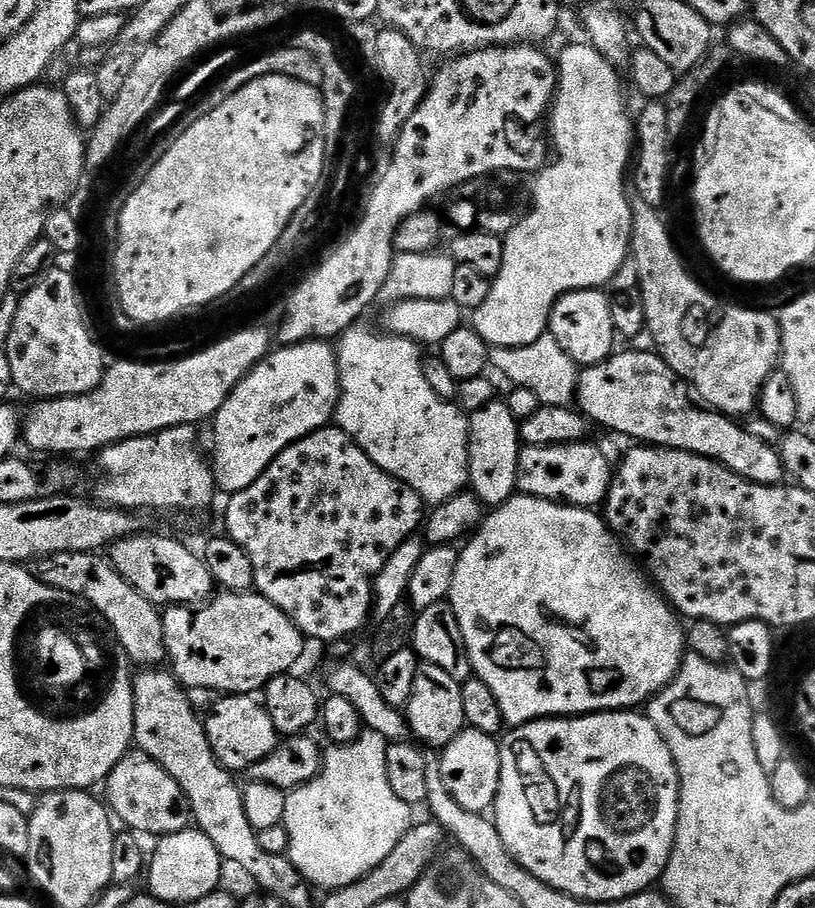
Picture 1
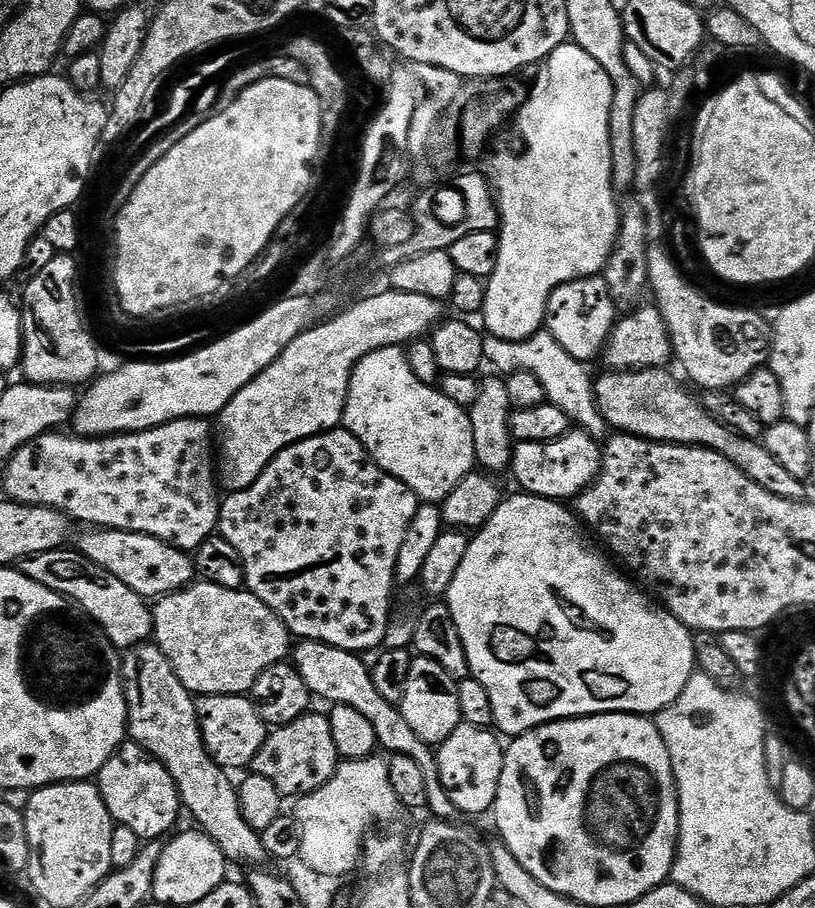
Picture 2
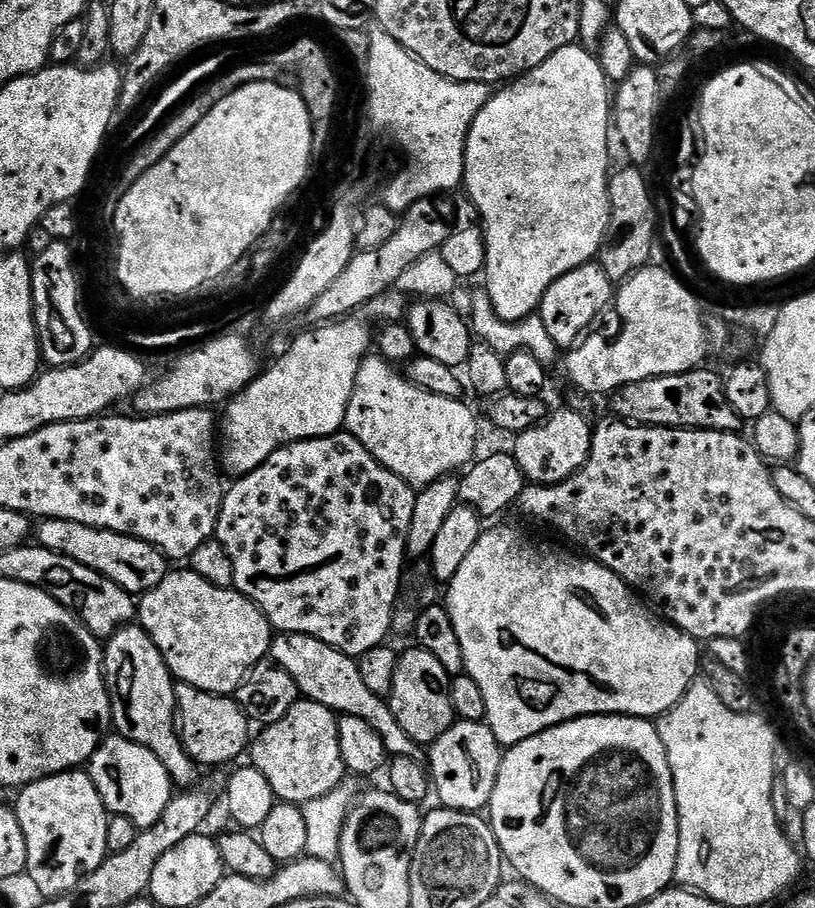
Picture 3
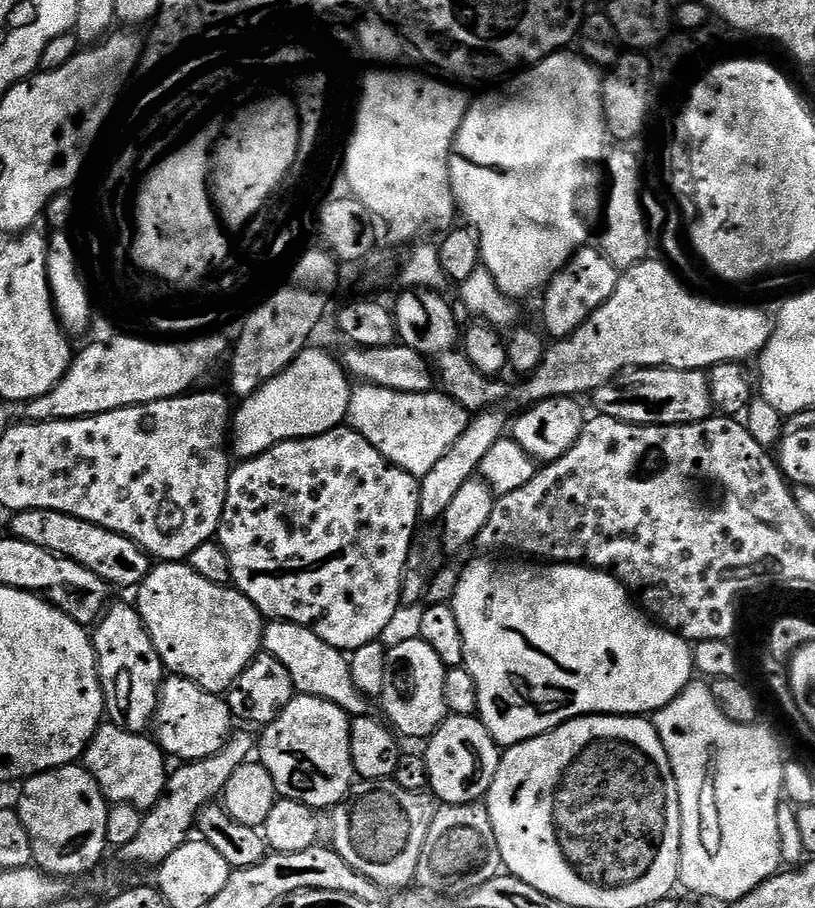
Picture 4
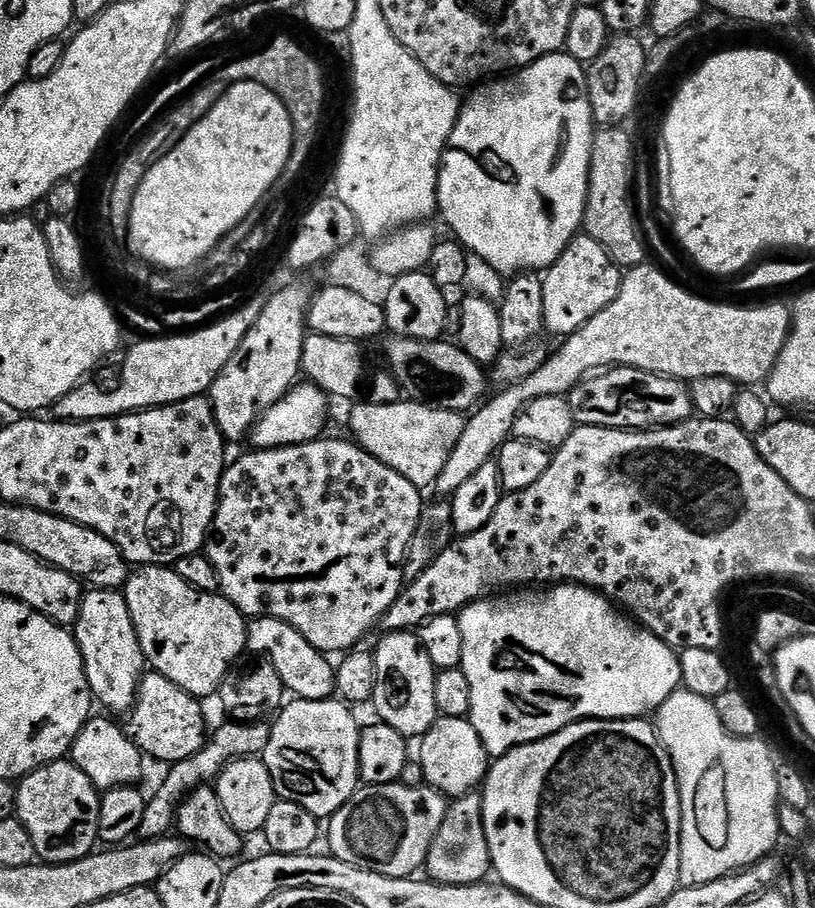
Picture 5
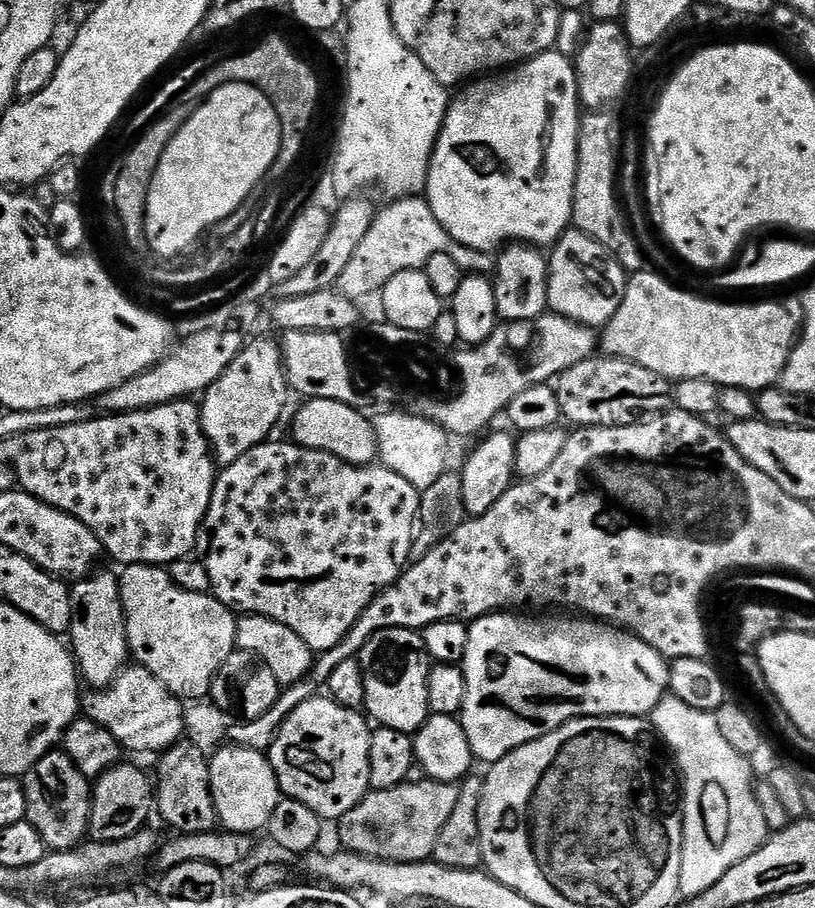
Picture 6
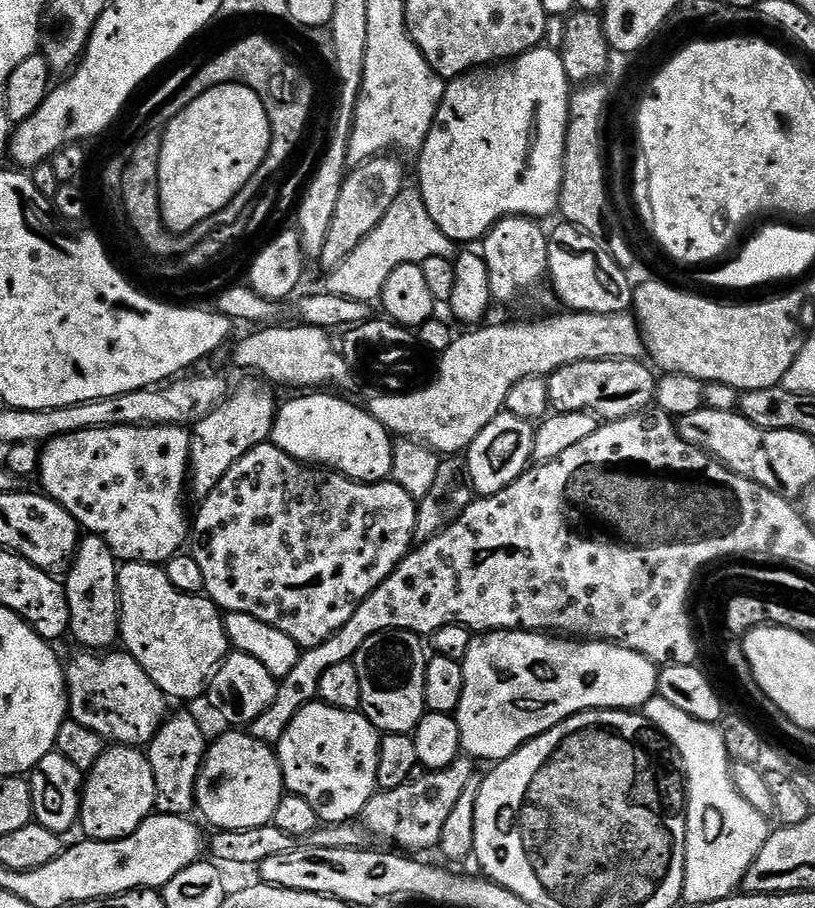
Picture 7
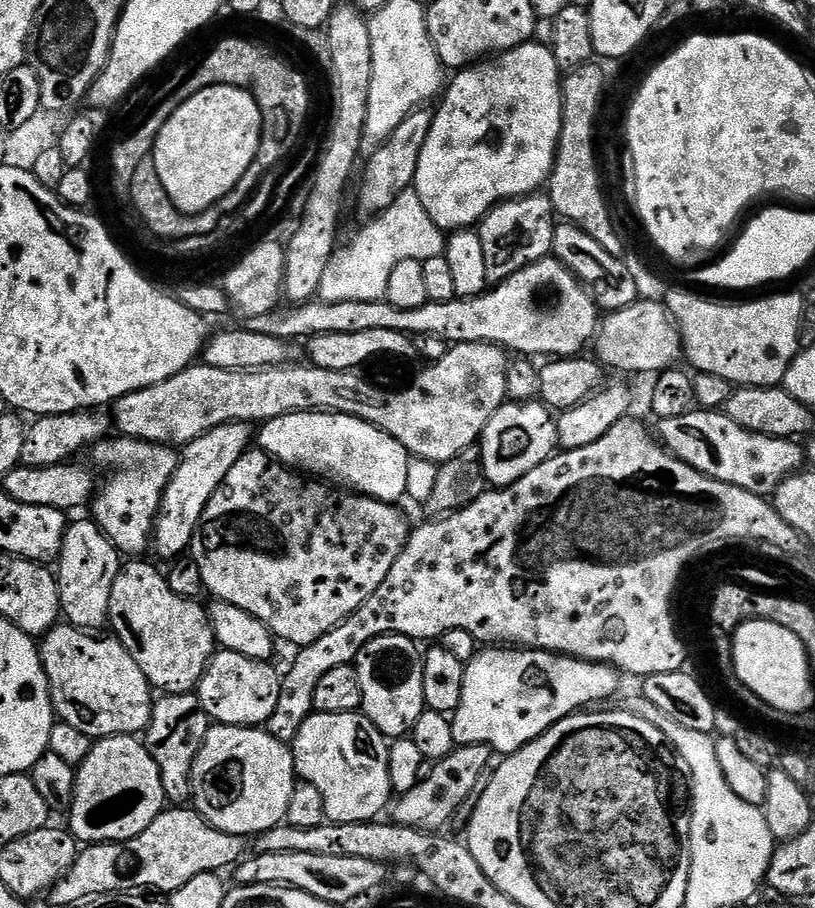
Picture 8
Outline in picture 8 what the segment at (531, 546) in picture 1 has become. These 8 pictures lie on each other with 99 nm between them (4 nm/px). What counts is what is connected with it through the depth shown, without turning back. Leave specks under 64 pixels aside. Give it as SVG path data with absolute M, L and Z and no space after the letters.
M488 646L477 651L475 658L467 664L464 669L464 681L462 682L462 702L458 702L456 711L451 717L452 729L457 745L461 744L486 744L496 754L511 754L522 746L526 746L534 738L538 738L547 728L552 728L560 720L571 716L589 706L596 706L599 700L604 700L607 696L612 696L616 692L616 687L622 679L621 673L610 664L595 664L589 660L579 660L573 656L562 656L559 652L541 652L534 648L521 648L516 646Z

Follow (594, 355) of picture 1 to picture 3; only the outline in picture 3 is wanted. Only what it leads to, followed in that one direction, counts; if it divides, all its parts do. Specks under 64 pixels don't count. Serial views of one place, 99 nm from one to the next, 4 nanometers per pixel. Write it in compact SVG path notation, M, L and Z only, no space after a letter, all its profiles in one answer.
M589 262L562 274L546 290L538 309L546 331L554 338L557 349L575 348L582 337L593 327L592 324L604 311L609 311L614 300L614 285L606 278L606 270L602 270L599 262Z

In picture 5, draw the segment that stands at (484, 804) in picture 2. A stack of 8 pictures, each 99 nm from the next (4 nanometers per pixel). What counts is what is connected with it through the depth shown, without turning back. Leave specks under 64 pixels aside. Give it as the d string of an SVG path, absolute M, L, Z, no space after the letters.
M462 716L437 719L432 728L424 733L419 744L418 759L425 781L437 792L442 792L449 798L457 798L475 793L483 785L490 767L490 757L482 746L482 738L478 738L478 730L474 730L471 719Z

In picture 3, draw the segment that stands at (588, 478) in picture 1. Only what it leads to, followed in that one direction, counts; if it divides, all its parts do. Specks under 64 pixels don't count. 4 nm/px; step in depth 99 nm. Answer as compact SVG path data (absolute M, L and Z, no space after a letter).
M560 408L551 413L543 424L521 432L515 437L514 455L524 471L525 481L533 484L557 484L584 465L590 454L593 425L580 412L572 408Z

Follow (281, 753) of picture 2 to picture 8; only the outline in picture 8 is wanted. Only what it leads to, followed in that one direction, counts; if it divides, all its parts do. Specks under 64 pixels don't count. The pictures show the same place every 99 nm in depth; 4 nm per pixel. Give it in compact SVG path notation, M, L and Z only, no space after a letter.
M313 711L306 722L302 722L302 730L298 730L290 747L296 763L297 777L303 783L314 786L318 794L322 794L322 802L326 806L326 817L333 824L346 822L372 822L380 811L389 807L394 793L390 786L390 762L388 761L389 741L377 728L368 721L368 717L359 711L346 714L326 714Z

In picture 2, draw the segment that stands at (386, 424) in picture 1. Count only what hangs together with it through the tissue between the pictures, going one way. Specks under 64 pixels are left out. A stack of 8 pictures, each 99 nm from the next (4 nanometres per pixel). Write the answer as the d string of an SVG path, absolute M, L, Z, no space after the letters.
M400 346L379 348L370 354L366 354L357 362L356 369L353 370L352 377L350 378L342 426L350 434L354 434L354 438L358 438L358 442L362 442L362 446L368 451L370 458L374 458L374 462L378 462L378 466L382 466L382 470L386 470L386 474L390 474L394 478L398 478L406 486L410 486L410 490L414 490L414 494L420 497L421 501L430 504L440 504L443 502L450 494L450 490L454 490L454 486L458 486L458 482L462 482L462 478L469 476L477 467L476 455L474 454L474 430L470 426L470 418L467 411L462 406L450 402L450 398L446 398L446 394L442 394L439 387L427 384L426 382L418 382L418 377L414 375L414 370L410 370L408 353Z

